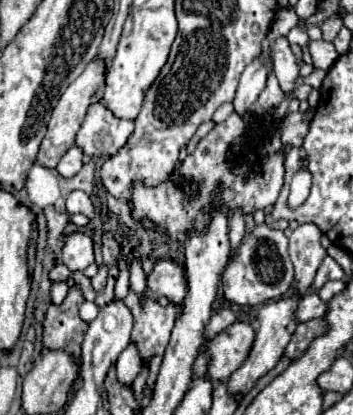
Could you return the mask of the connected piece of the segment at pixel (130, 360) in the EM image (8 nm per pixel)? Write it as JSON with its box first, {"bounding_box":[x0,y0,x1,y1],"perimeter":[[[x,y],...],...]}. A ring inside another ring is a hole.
{"bounding_box":[116,345,142,387],"perimeter":[[[128,345],[128,347],[120,353],[120,357],[118,357],[118,361],[116,361],[118,381],[120,381],[124,387],[130,387],[132,381],[138,377],[140,371],[142,371],[142,359],[140,359],[136,347]]]}

